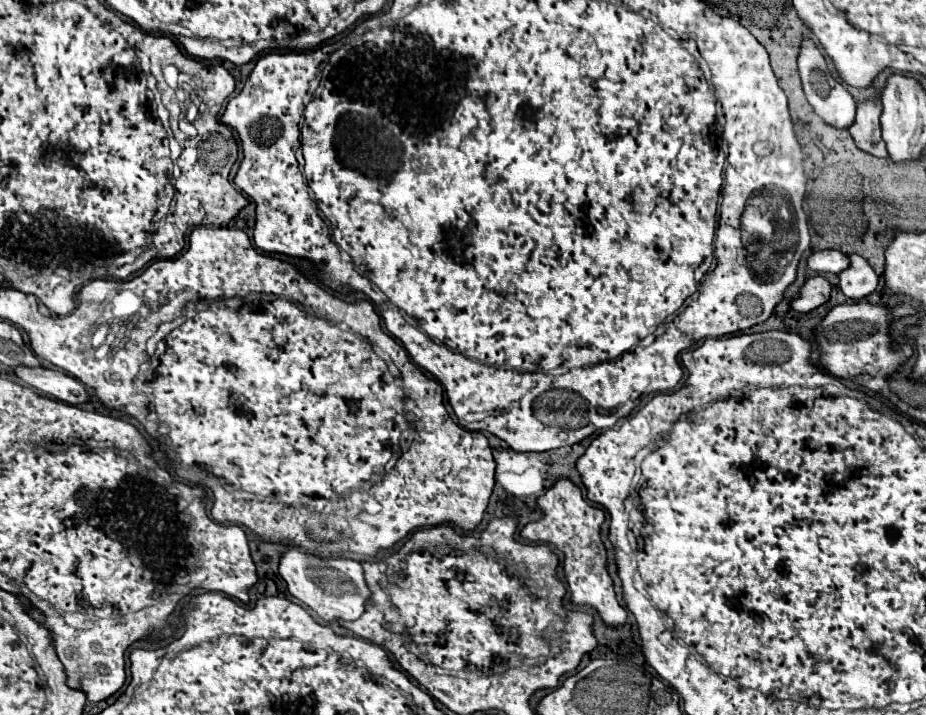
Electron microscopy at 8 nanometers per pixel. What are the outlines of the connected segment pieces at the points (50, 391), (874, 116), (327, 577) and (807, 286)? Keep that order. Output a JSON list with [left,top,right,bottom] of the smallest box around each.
[[13,366,89,406],[849,92,887,156],[279,546,371,624],[791,276,831,312]]

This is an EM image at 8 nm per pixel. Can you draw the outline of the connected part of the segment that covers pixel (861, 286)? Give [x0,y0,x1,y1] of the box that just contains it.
[839,254,879,300]

